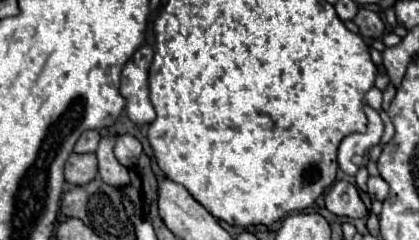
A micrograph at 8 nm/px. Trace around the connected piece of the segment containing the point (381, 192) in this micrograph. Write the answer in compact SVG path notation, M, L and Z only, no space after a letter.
M376 176L376 178L370 178L368 180L368 196L372 198L372 200L384 200L386 196L388 196L388 184L380 178L380 176Z

